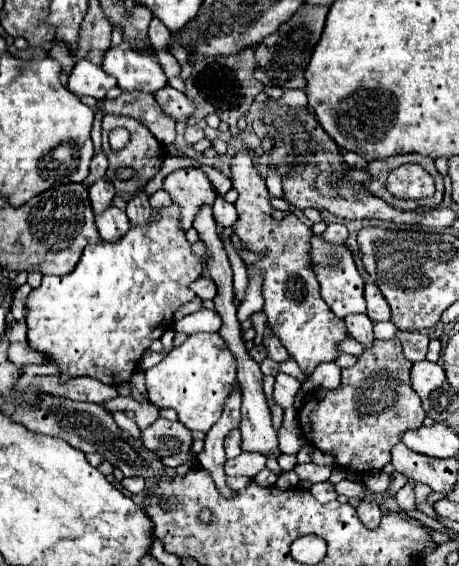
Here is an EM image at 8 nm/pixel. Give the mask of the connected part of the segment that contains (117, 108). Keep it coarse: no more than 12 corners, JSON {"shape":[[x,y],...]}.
{"shape":[[122,93],[104,113],[144,123],[162,145],[174,143],[176,123],[154,95]]}

